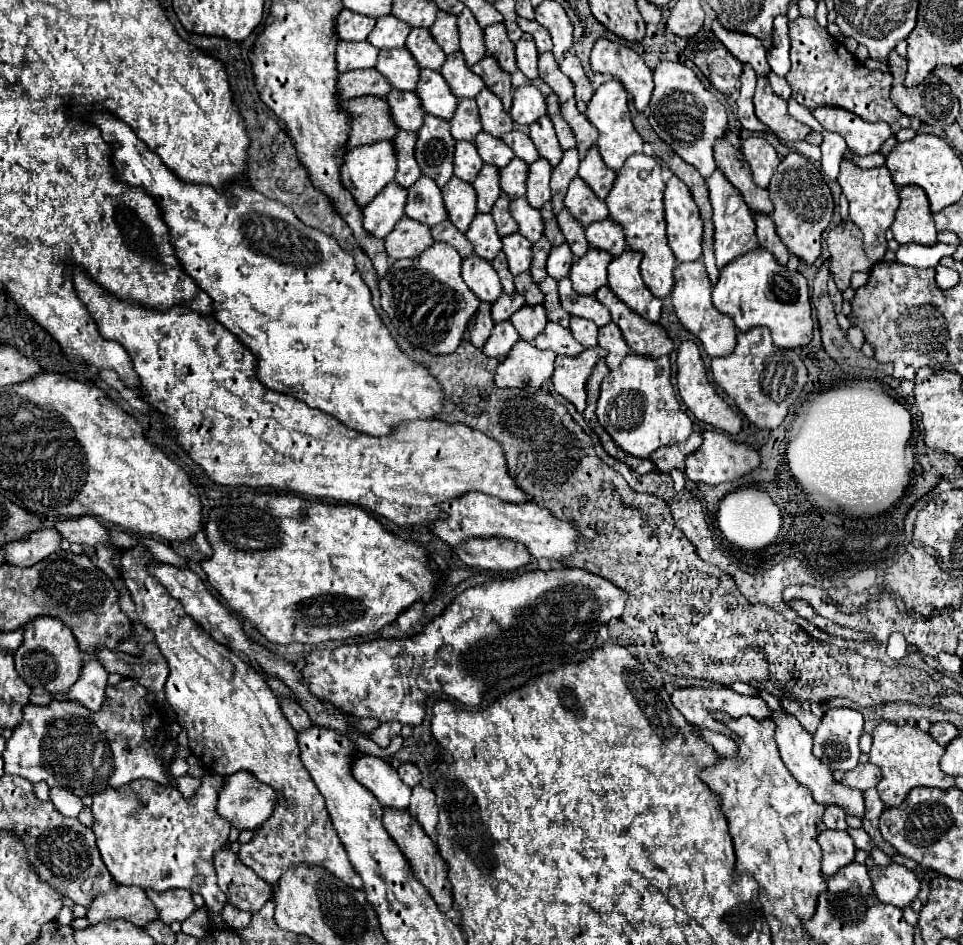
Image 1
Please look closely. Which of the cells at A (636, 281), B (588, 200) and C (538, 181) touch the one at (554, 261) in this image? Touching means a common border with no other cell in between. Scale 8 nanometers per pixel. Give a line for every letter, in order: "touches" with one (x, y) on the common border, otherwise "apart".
A: apart
B: apart
C: apart

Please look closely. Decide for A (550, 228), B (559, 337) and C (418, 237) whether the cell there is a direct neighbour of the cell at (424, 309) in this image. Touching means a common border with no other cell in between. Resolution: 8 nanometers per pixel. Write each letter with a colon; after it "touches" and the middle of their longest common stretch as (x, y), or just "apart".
A: apart
B: apart
C: touches (413, 258)

